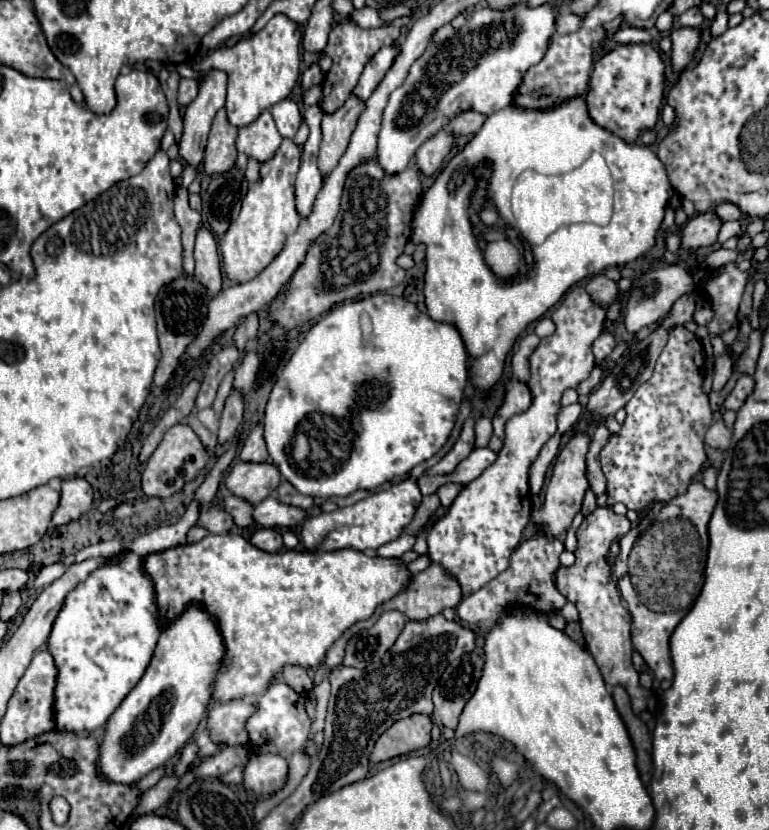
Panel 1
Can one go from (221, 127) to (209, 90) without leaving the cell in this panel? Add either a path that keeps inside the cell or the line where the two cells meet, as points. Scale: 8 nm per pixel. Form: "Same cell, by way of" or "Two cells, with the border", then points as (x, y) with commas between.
Two cells, with the border (200, 169), (201, 164), (203, 164), (205, 148), (207, 145), (209, 132), (212, 126), (212, 121), (214, 120), (216, 113), (220, 109), (225, 108)

